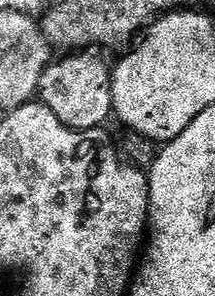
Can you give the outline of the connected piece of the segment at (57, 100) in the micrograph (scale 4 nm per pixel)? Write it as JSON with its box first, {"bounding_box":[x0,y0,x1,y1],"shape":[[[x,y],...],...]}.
{"bounding_box":[36,52,114,130],"shape":[[[73,52],[68,56],[61,56],[58,60],[50,61],[49,67],[43,72],[39,80],[36,97],[67,128],[72,130],[95,130],[106,125],[108,118],[114,117],[113,72],[110,63],[105,63],[97,52]]]}

